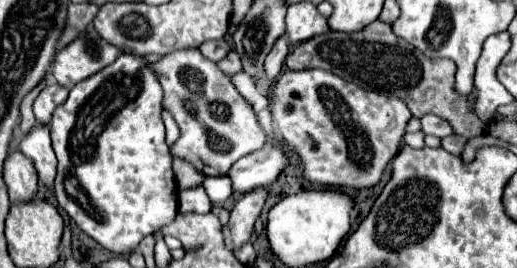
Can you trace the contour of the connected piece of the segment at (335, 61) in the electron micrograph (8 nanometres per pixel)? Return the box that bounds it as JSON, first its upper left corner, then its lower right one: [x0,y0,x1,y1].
[285,20,487,138]

